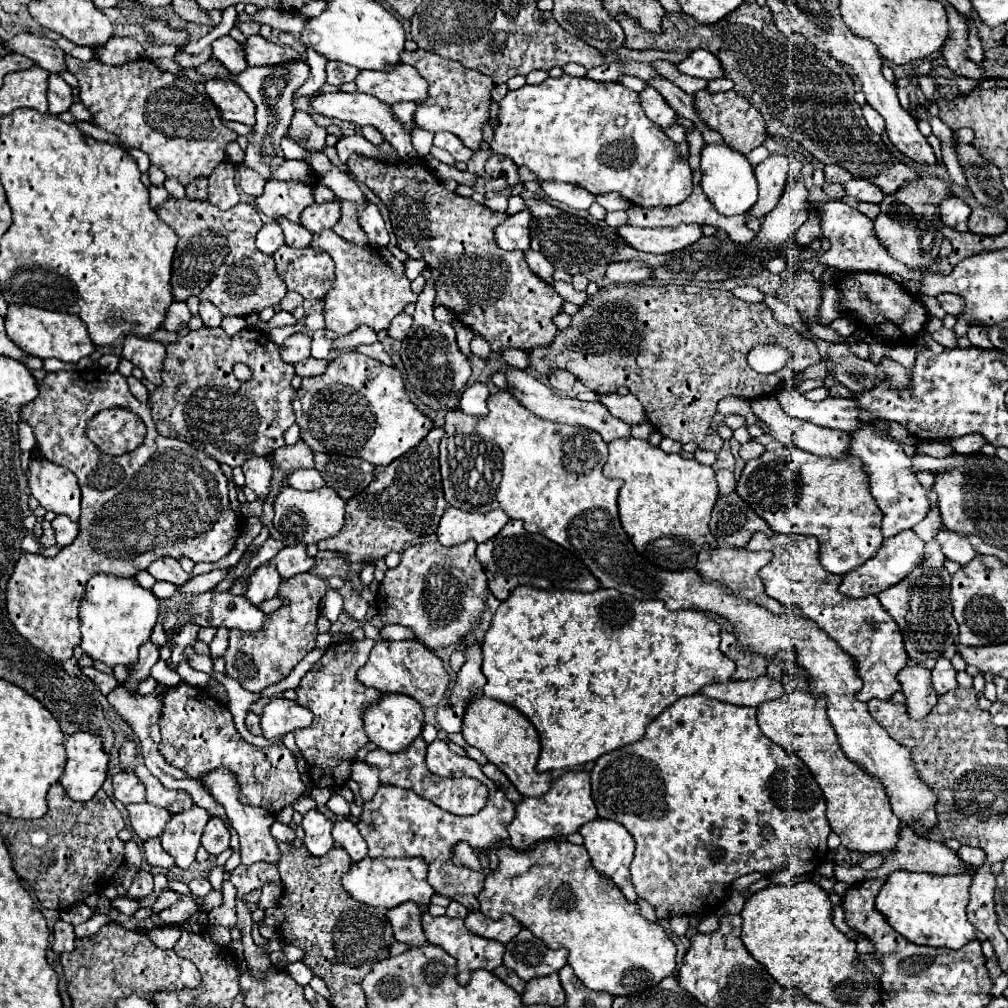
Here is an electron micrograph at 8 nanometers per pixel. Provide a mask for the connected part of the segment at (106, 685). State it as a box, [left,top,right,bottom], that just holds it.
[83,666,119,694]

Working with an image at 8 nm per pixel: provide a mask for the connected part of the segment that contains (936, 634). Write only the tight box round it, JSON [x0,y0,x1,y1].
[877,540,957,662]

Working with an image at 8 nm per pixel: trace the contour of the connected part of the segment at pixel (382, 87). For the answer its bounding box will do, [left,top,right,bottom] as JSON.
[355,64,427,106]

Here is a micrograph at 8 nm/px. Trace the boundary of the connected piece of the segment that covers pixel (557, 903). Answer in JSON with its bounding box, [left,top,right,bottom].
[477,840,677,996]

